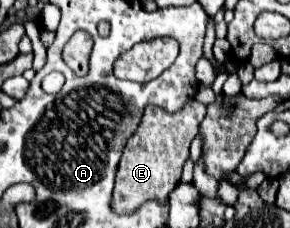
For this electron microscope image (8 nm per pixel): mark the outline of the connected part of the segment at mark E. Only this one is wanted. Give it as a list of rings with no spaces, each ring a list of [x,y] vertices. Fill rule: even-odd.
[[[191,101],[183,111],[177,113],[159,111],[159,107],[147,107],[139,129],[127,141],[117,169],[111,203],[115,211],[135,211],[139,203],[145,203],[147,199],[165,199],[175,189],[175,185],[181,181],[181,169],[187,159],[189,145],[197,135],[203,117],[205,105],[199,101]]]

